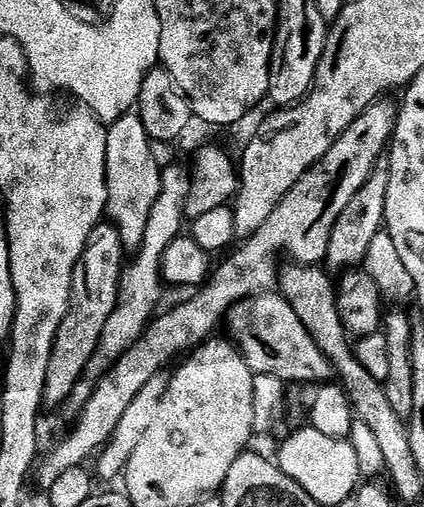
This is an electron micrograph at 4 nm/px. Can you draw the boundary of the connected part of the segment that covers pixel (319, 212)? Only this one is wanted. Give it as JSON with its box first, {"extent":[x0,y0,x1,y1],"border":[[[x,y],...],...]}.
{"extent":[35,97,399,489],"border":[[[382,97],[371,104],[333,142],[325,156],[309,168],[309,172],[283,196],[275,213],[271,213],[271,217],[263,221],[261,228],[254,235],[248,236],[238,251],[230,250],[218,267],[216,264],[209,278],[190,294],[193,295],[190,299],[183,300],[170,311],[162,310],[145,326],[145,332],[141,334],[139,341],[135,341],[135,345],[131,345],[127,353],[120,355],[95,383],[90,400],[70,426],[74,427],[70,429],[69,436],[59,440],[50,449],[49,456],[40,460],[35,471],[35,483],[37,479],[41,489],[55,485],[55,480],[68,470],[84,468],[88,459],[90,458],[90,462],[112,439],[115,429],[119,429],[119,421],[123,421],[123,413],[127,413],[131,401],[139,397],[143,385],[147,385],[151,377],[162,374],[172,359],[180,360],[196,351],[216,332],[213,330],[220,323],[222,326],[223,320],[236,303],[253,295],[272,292],[279,279],[277,258],[281,254],[285,254],[289,258],[286,260],[297,265],[324,264],[327,241],[331,241],[331,225],[335,225],[347,201],[351,201],[351,197],[359,193],[374,167],[378,166],[380,159],[377,158],[380,155],[382,158],[390,146],[393,131],[397,128],[399,110],[398,104],[391,100],[392,98]]]}

